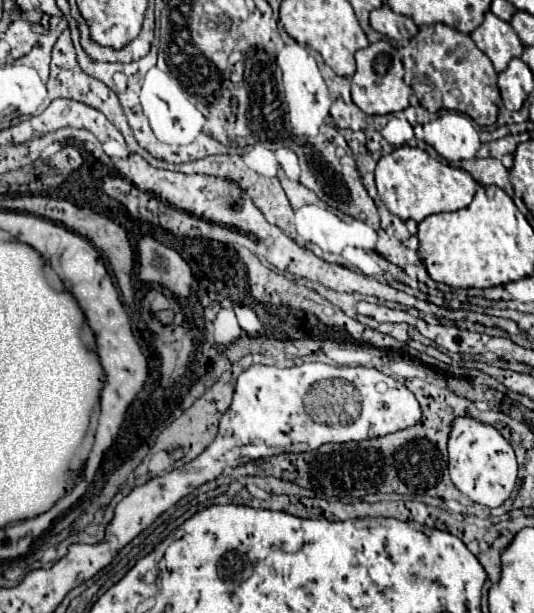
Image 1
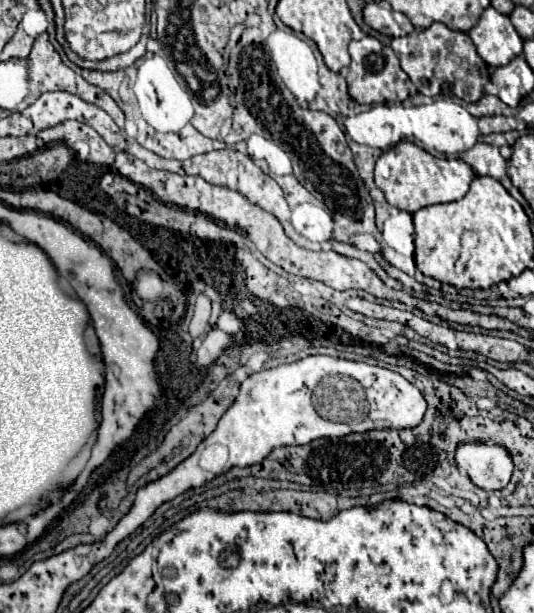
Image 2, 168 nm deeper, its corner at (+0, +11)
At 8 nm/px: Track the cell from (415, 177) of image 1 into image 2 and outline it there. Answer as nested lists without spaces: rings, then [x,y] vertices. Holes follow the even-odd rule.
[[[400,142],[394,148],[386,150],[376,160],[376,168],[374,168],[376,186],[384,192],[388,204],[392,204],[404,212],[410,212],[410,214],[414,214],[416,210],[420,210],[424,206],[460,200],[468,192],[470,182],[474,178],[476,178],[476,174],[464,160],[436,158],[412,142]]]

